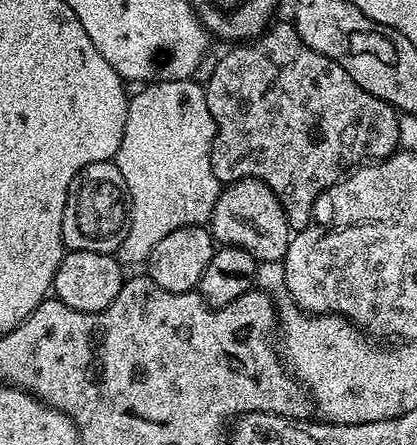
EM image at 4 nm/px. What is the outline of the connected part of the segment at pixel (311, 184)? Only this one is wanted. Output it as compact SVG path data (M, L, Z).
M271 23L262 35L254 37L253 40L231 47L234 48L231 52L224 53L215 62L214 69L210 72L210 81L205 81L208 110L212 110L212 118L216 126L216 134L212 142L212 154L210 155L212 158L212 174L216 174L218 183L222 186L229 186L240 179L258 179L260 182L266 183L271 188L272 194L279 200L280 206L283 207L283 212L287 216L287 224L291 230L305 232L312 224L316 198L320 198L320 194L324 194L324 190L328 190L328 186L332 186L337 180L341 180L347 172L359 167L363 161L382 160L385 156L390 156L395 152L399 147L398 129L400 121L398 119L400 119L400 116L391 104L368 94L368 90L356 86L356 82L352 82L348 73L341 66L336 66L336 62L332 62L332 58L324 58L324 54L316 54L316 50L312 50L312 46L308 46L304 42L304 38L300 38L300 34L295 30L293 23L278 23Z

